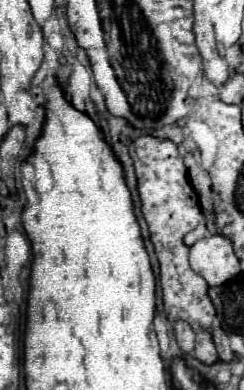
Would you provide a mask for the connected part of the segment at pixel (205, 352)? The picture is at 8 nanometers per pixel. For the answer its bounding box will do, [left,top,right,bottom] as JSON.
[193,331,219,365]

